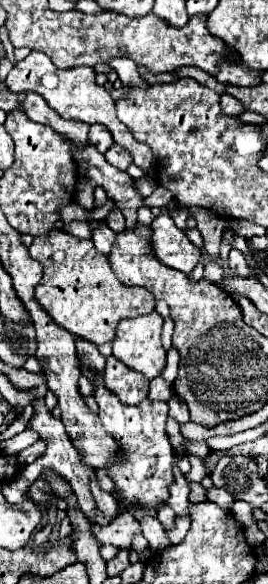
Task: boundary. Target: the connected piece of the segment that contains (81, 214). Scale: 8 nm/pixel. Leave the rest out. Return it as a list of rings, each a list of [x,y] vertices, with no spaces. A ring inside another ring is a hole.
[[[107,198],[106,203],[98,208],[92,210],[86,210],[77,204],[75,201],[69,203],[68,205],[61,207],[60,211],[58,211],[60,215],[60,220],[62,222],[69,223],[71,220],[104,220],[105,217],[108,215],[110,209],[114,206],[115,202],[111,198]]]

